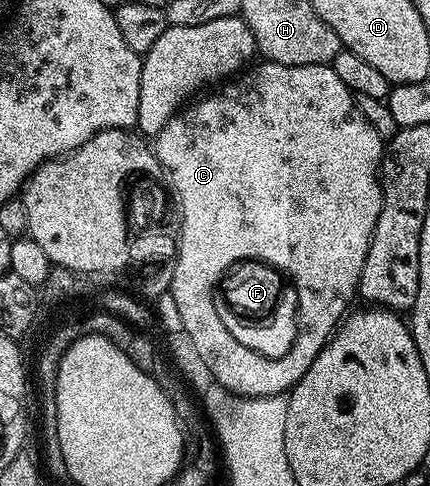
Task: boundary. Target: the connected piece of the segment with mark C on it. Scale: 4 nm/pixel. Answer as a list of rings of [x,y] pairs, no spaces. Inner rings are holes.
[[[267,61],[258,63],[249,66],[239,77],[225,82],[221,86],[225,86],[221,91],[216,91],[213,95],[206,96],[205,99],[197,98],[195,101],[189,102],[187,106],[177,111],[171,121],[154,137],[156,160],[160,163],[160,170],[168,176],[172,198],[178,208],[178,246],[176,261],[170,267],[170,271],[172,271],[170,294],[178,304],[182,325],[186,329],[186,333],[190,333],[190,341],[194,341],[194,349],[198,349],[202,361],[206,361],[213,380],[219,383],[225,392],[236,397],[266,397],[267,395],[283,395],[291,392],[306,373],[306,369],[310,369],[310,365],[314,365],[318,353],[332,338],[345,318],[346,312],[353,306],[353,304],[351,305],[352,298],[354,300],[357,298],[362,277],[362,265],[366,265],[366,253],[370,249],[374,225],[378,221],[378,213],[382,209],[382,197],[384,196],[380,192],[378,172],[380,159],[384,156],[385,140],[381,139],[378,133],[374,133],[374,125],[370,125],[370,121],[366,121],[366,117],[362,117],[356,104],[356,96],[352,94],[350,88],[342,85],[342,80],[339,79],[338,73],[334,73],[332,66],[327,63],[318,65],[278,65]],[[320,211],[328,211],[329,217],[332,218],[332,224],[329,227]],[[241,261],[267,263],[268,266],[275,267],[277,271],[287,276],[296,286],[298,322],[294,345],[290,345],[290,353],[282,353],[282,357],[277,359],[267,359],[254,353],[254,349],[246,349],[246,345],[242,345],[242,341],[237,341],[230,333],[230,329],[226,329],[222,325],[222,321],[214,309],[212,292],[216,290],[216,285],[220,282],[221,274]]]

